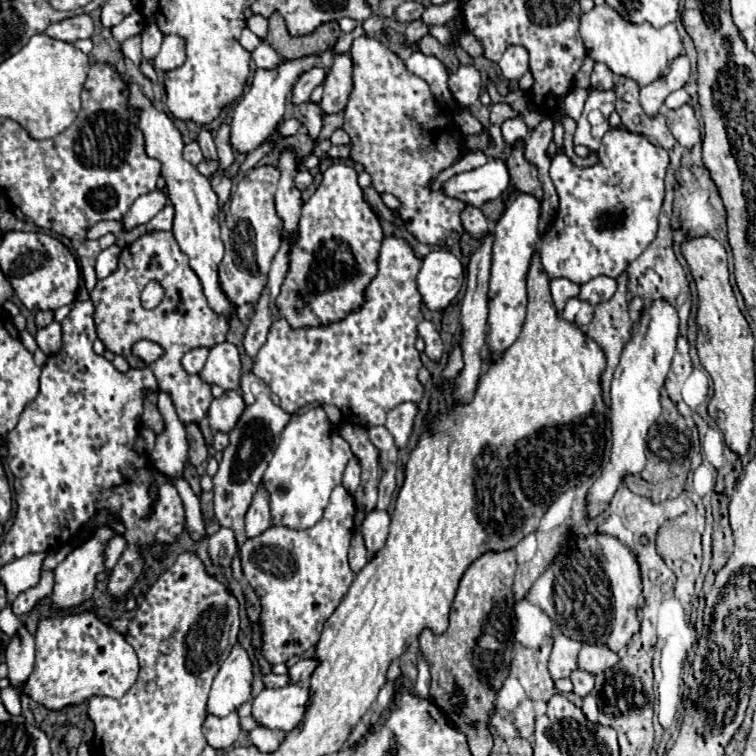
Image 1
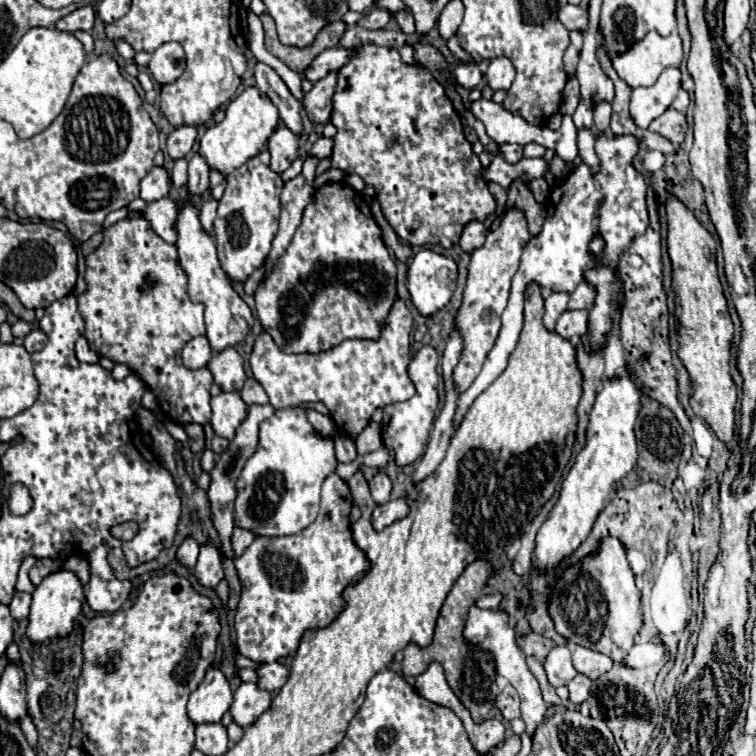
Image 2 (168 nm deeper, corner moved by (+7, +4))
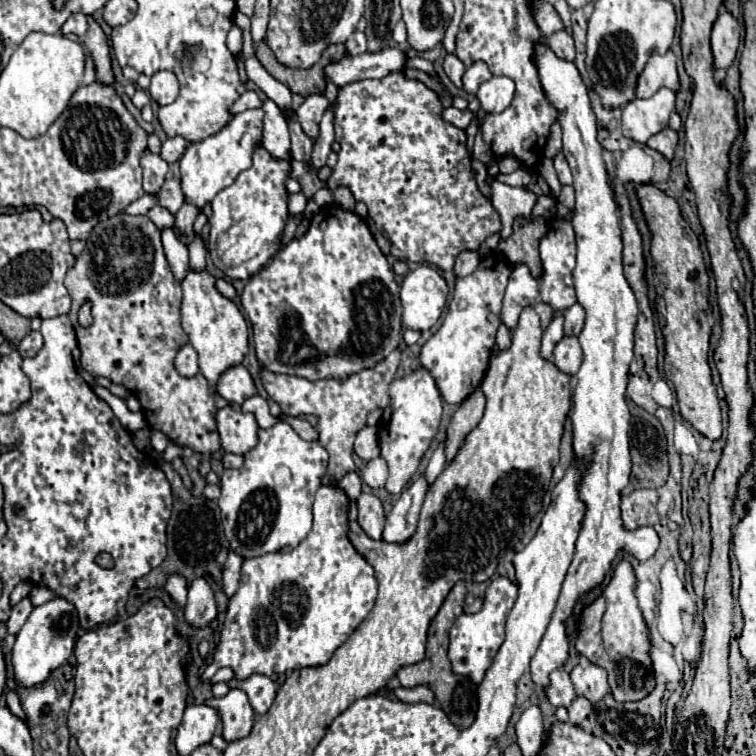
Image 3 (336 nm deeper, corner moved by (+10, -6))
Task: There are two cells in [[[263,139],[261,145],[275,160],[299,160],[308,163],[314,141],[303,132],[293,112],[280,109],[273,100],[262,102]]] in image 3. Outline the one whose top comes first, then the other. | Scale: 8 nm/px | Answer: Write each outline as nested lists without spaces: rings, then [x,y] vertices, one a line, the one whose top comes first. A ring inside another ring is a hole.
[[[273,100],[262,102],[263,139],[261,145],[275,160],[290,161],[291,141],[286,116]]]
[[[282,109],[282,112],[283,115],[286,116],[290,134],[290,156],[292,156],[294,160],[308,163],[308,160],[310,160],[310,155],[312,154],[314,141],[311,140],[305,132],[303,132],[301,124],[293,112],[290,112],[287,109]]]

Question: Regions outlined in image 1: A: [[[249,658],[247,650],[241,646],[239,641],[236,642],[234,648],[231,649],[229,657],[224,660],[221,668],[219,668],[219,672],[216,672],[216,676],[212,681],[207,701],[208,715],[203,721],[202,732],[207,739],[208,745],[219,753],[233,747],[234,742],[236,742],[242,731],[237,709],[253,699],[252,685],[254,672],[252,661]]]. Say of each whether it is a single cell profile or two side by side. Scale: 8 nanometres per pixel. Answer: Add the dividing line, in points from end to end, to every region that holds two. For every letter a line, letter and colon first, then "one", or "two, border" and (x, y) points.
A: two, border (236, 710), (234, 709), (227, 715), (221, 716), (208, 714)

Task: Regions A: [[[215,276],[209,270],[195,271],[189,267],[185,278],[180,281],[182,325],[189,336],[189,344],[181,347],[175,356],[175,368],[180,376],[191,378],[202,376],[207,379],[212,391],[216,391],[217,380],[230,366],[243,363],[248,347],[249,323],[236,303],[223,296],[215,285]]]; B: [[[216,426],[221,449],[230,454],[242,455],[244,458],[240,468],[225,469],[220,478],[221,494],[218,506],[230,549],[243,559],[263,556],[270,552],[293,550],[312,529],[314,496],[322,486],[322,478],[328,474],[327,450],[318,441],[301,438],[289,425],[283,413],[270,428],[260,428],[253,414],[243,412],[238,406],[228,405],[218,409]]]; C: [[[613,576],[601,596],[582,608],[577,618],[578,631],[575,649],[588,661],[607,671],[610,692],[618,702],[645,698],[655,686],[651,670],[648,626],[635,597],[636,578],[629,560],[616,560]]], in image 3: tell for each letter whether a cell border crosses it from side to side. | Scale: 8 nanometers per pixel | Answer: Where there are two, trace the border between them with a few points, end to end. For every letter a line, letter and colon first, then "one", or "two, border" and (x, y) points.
A: two, border (190, 343), (196, 351), (199, 375)
B: two, border (260, 428), (257, 431), (256, 443), (242, 455)
C: one

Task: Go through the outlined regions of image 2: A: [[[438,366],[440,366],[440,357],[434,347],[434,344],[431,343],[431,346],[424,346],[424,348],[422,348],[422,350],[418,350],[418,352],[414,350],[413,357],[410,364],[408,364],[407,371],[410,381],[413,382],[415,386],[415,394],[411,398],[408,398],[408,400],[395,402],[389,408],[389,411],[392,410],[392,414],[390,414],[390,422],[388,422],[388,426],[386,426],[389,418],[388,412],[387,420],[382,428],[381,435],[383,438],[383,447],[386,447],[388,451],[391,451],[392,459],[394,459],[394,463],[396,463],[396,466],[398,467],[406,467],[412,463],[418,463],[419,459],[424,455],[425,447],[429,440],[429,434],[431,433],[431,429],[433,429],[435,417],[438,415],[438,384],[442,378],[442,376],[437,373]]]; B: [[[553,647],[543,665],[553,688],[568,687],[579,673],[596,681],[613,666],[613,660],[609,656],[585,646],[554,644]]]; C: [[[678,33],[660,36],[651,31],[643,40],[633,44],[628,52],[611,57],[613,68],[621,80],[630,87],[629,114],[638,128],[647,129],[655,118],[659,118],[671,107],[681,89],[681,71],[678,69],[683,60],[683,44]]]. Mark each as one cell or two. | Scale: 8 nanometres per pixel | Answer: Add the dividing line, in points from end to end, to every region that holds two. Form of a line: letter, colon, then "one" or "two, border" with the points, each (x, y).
A: one
B: two, border (570, 645), (570, 659), (573, 668), (578, 673)
C: two, border (677, 68), (666, 67), (651, 85), (630, 89)

